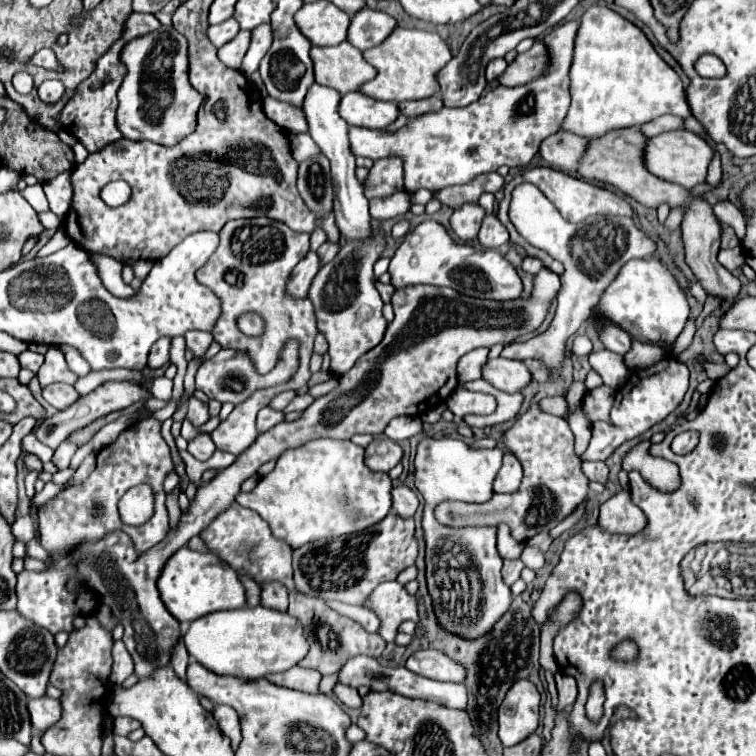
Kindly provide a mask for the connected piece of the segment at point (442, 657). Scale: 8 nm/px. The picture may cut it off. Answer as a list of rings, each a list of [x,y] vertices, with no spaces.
[[[434,648],[414,652],[406,660],[406,668],[414,674],[420,674],[424,678],[438,680],[438,682],[464,682],[466,680],[466,668],[460,662],[454,662],[450,656]]]

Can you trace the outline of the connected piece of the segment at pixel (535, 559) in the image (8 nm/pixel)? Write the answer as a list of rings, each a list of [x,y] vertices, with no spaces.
[[[524,548],[522,552],[522,558],[520,558],[528,568],[532,570],[540,570],[544,566],[544,554],[538,550],[538,548]]]

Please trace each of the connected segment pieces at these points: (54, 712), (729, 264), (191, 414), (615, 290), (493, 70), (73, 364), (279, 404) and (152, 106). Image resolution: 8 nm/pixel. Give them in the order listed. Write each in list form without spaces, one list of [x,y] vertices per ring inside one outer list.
[[[42,696],[42,698],[28,700],[28,712],[30,712],[30,718],[32,718],[34,730],[36,732],[44,732],[54,722],[60,720],[62,708],[60,708],[60,702],[58,700],[52,700],[48,696]]]
[[[736,246],[732,250],[720,250],[718,260],[720,260],[722,266],[726,266],[730,272],[734,272],[736,268],[740,268],[744,264],[746,254],[744,254],[744,248],[742,246]]]
[[[190,398],[190,410],[188,410],[188,420],[192,422],[192,426],[202,426],[210,420],[208,414],[208,406],[204,402],[200,402],[198,398]]]
[[[630,260],[622,266],[618,278],[606,288],[600,302],[592,308],[586,322],[594,332],[600,332],[598,322],[612,322],[626,330],[634,340],[652,342],[658,346],[674,344],[688,320],[688,302],[684,290],[660,260]]]
[[[494,58],[494,60],[490,60],[488,66],[486,66],[486,80],[488,80],[488,82],[496,80],[504,70],[506,70],[506,60],[504,60],[504,58]]]
[[[60,346],[60,350],[64,352],[66,356],[66,362],[68,362],[68,368],[76,374],[76,376],[86,376],[90,372],[90,366],[88,362],[72,348],[72,346]]]
[[[296,390],[282,392],[282,394],[278,394],[278,398],[274,398],[274,402],[270,402],[270,406],[272,406],[272,408],[278,408],[278,410],[284,410],[284,408],[292,402],[292,398],[296,398],[296,396],[298,396]]]
[[[162,26],[154,32],[148,32],[140,38],[130,40],[120,54],[120,60],[126,66],[126,78],[118,90],[118,112],[116,112],[116,126],[128,140],[150,140],[162,146],[174,146],[186,134],[194,132],[196,112],[202,104],[202,96],[192,88],[188,82],[188,44],[186,38],[174,30],[174,26]]]

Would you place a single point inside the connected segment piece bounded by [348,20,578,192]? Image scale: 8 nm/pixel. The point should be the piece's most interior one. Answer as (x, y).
(451, 146)

